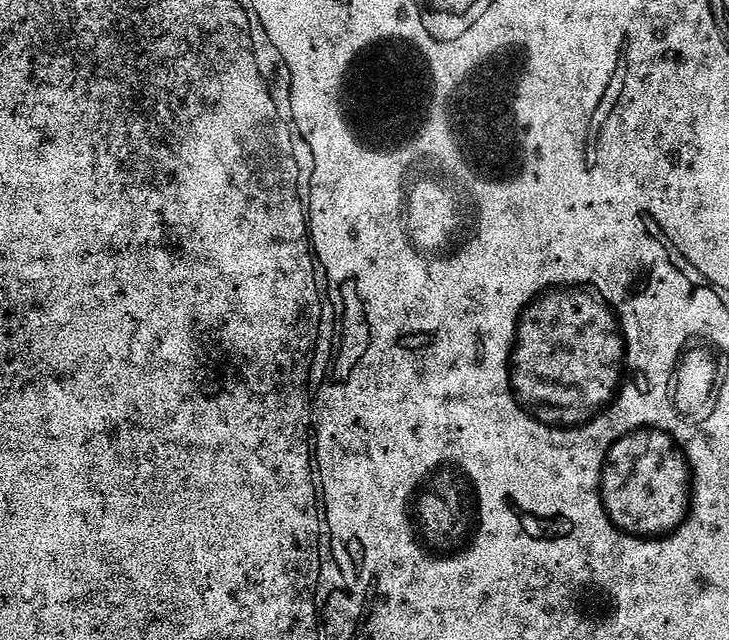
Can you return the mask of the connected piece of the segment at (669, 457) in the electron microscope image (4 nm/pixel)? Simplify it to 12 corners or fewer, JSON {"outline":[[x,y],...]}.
{"outline":[[657,428],[608,455],[614,526],[663,538],[688,516],[692,467]]}

